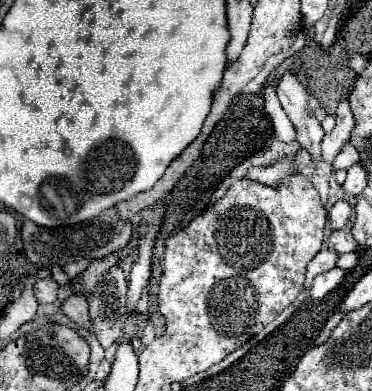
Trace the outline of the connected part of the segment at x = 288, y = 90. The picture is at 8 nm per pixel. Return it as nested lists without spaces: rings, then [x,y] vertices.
[[[286,73],[278,83],[278,99],[296,129],[300,147],[312,153],[312,161],[320,161],[320,141],[324,137],[324,129],[308,109],[306,87],[296,77]]]

